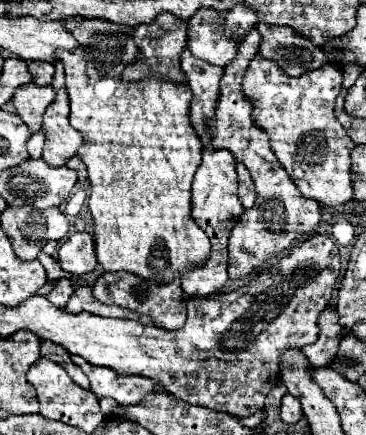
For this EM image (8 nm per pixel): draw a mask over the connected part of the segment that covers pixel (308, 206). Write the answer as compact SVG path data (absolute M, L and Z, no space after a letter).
M250 29L244 37L240 37L238 55L224 67L224 81L220 81L220 97L216 103L216 115L208 121L208 131L212 133L212 147L226 149L234 153L234 159L244 163L256 183L256 203L252 209L244 211L238 223L232 229L230 245L228 245L228 275L230 279L248 279L256 275L256 269L268 261L272 255L278 255L286 249L294 239L308 237L316 233L320 225L320 205L312 199L302 197L292 179L284 173L280 163L276 161L268 135L258 129L252 121L252 103L240 91L242 77L248 69L250 59L256 55L260 45L258 29Z

